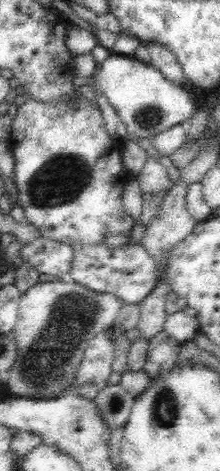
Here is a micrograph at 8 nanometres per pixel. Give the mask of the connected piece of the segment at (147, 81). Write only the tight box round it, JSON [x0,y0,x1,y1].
[98,53,197,141]

